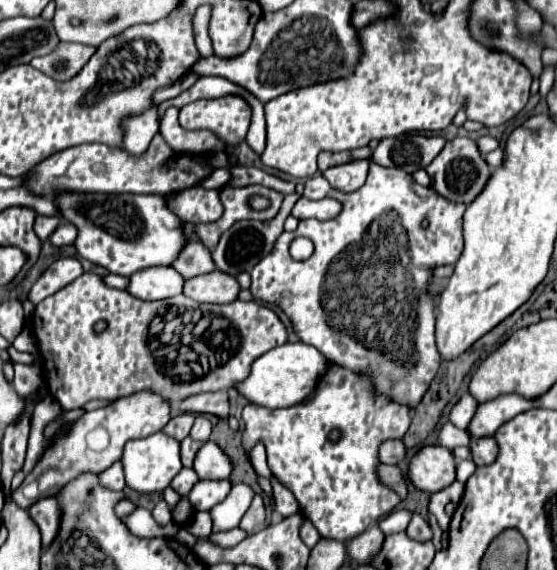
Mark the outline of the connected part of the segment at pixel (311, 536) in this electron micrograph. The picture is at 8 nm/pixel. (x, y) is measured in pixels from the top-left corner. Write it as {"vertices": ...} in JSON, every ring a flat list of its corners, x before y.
{"vertices":[[303,516,303,524,301,524,301,538,303,538,303,542,309,546,309,548,313,548,317,542,319,542,319,534,317,534,317,530,315,530,315,526,313,524,309,524,309,520]]}

